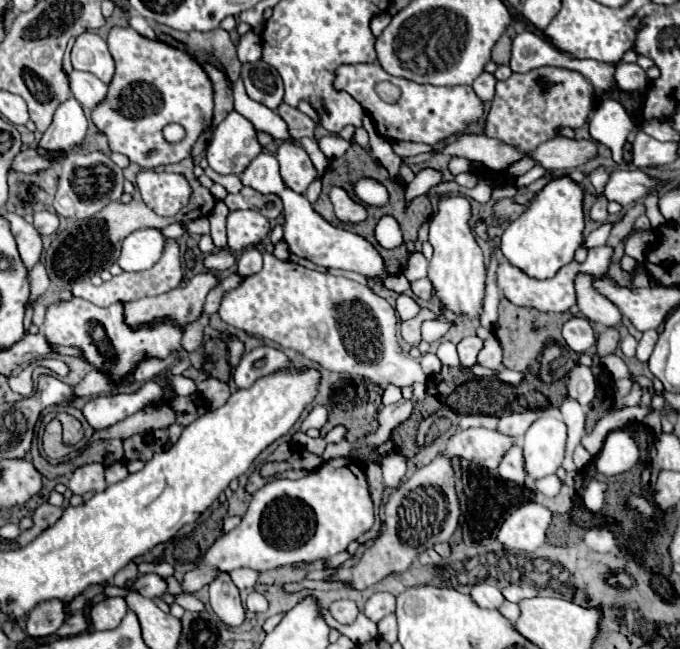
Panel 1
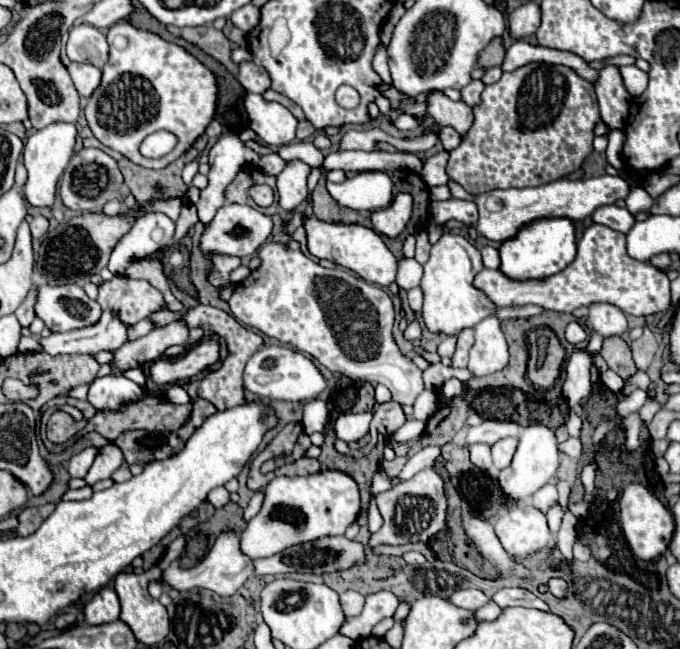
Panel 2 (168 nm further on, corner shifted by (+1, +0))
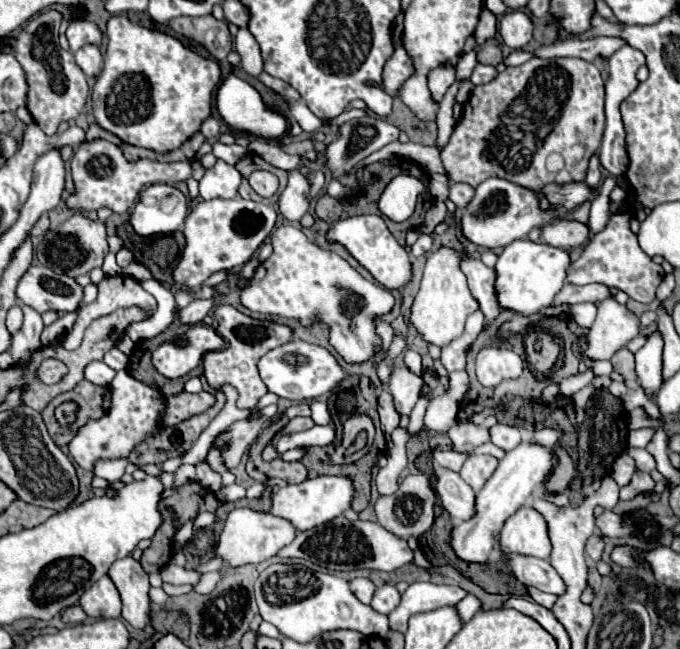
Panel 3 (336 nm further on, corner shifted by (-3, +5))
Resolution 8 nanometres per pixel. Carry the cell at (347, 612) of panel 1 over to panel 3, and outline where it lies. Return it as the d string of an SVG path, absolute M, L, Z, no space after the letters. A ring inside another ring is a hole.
M355 578L355 580L349 582L349 586L351 586L351 592L357 596L359 602L363 602L363 604L371 602L373 592L375 592L375 586L373 586L371 580L367 580L367 578Z

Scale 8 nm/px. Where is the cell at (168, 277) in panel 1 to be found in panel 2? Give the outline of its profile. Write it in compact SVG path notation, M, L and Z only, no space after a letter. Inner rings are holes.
M123 275L99 285L97 303L101 309L111 309L125 325L135 325L165 305L163 293L153 285Z

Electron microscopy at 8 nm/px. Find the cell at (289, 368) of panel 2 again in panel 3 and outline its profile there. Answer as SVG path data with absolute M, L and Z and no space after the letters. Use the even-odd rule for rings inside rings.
M291 340L283 346L269 350L259 360L257 368L259 368L259 376L265 382L269 392L277 394L279 398L293 400L293 402L303 402L303 400L323 396L329 390L333 390L347 376L341 370L341 366L337 364L337 360L325 348L315 346L315 344L307 344L301 340Z

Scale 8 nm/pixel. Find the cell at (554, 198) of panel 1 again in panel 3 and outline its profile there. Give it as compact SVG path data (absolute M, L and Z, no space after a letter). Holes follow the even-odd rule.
M515 240L503 248L495 264L497 270L497 298L499 304L507 310L513 310L523 316L531 316L541 308L549 306L553 296L565 284L565 270L571 264L569 252L555 248L543 242L533 240Z

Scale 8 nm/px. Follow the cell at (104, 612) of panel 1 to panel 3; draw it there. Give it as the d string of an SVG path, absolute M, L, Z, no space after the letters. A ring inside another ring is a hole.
M109 576L97 580L81 596L81 608L91 618L119 618L121 616L121 598Z

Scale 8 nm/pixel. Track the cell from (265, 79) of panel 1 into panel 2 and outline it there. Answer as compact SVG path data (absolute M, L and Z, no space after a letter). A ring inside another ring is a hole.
M241 61L239 63L239 73L237 73L239 83L249 91L249 93L263 93L265 89L269 89L271 81L269 75L263 67L255 65L253 61Z

